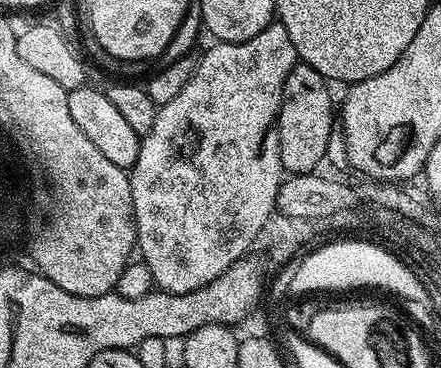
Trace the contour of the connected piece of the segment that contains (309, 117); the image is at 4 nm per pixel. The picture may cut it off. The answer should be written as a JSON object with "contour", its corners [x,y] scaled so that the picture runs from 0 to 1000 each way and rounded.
{"contour":[[[678,166],[653,196],[653,217],[644,217],[644,250],[639,253],[639,280],[626,351],[630,356],[630,399],[635,402],[635,435],[639,438],[642,465],[651,476],[660,473],[707,473],[723,459],[730,427],[739,418],[739,405],[748,397],[748,372],[762,364],[762,266],[748,258],[751,226],[717,185],[701,174]]]}

